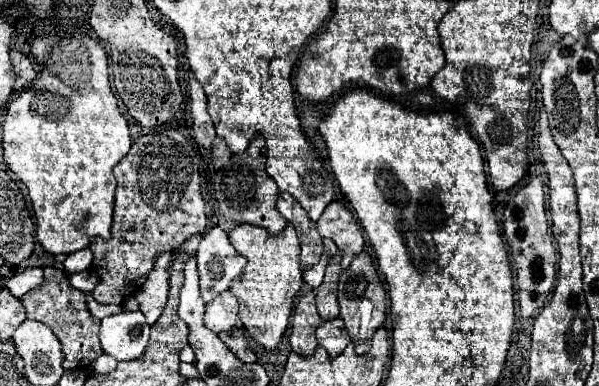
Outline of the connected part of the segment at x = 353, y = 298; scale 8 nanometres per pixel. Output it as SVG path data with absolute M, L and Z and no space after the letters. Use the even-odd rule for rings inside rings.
M361 252L351 262L349 270L341 274L339 278L339 306L341 306L341 318L345 320L345 328L355 344L355 352L363 356L371 346L371 336L375 330L383 324L385 312L387 312L387 300L385 300L385 288L383 282L373 266L373 260L367 252Z

